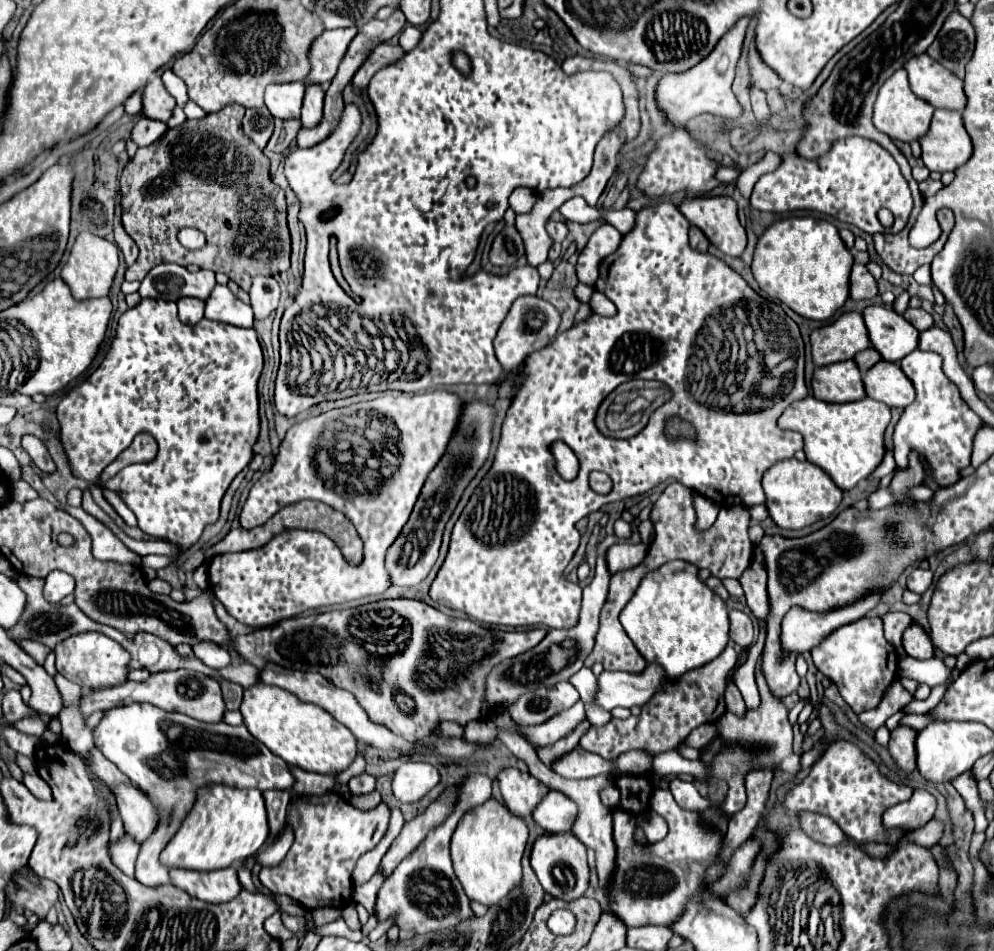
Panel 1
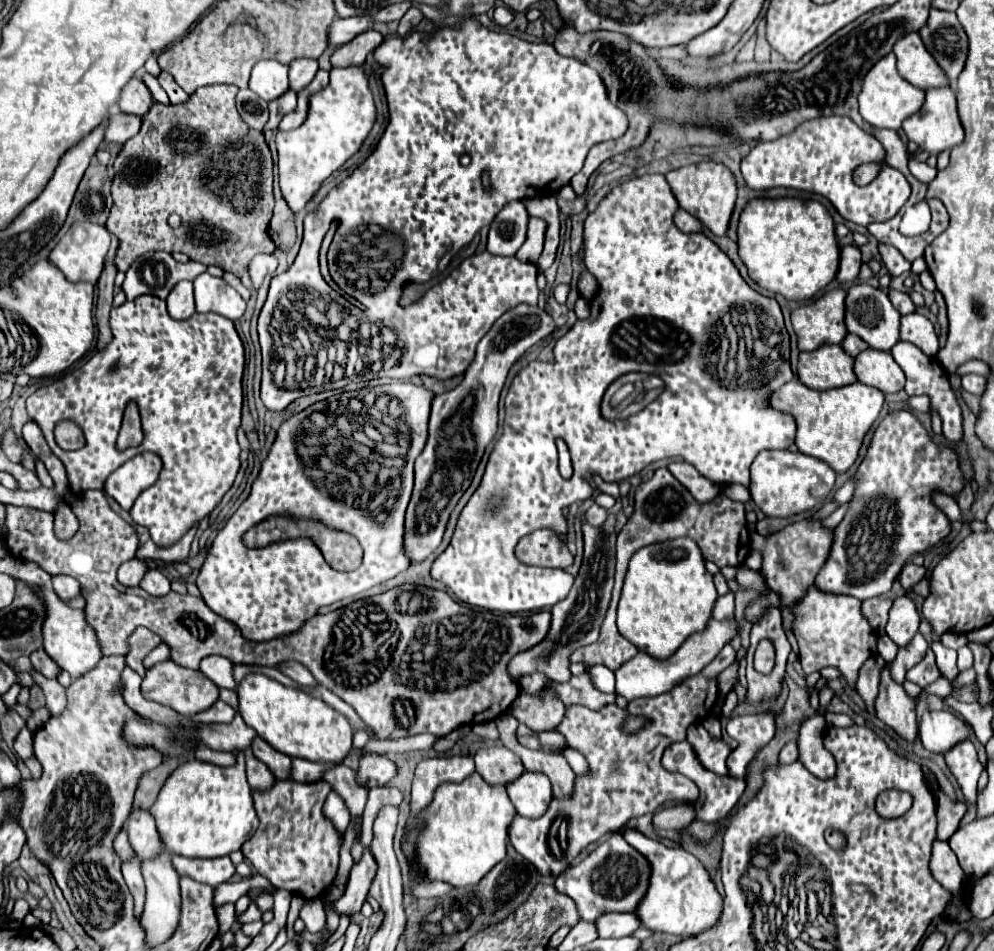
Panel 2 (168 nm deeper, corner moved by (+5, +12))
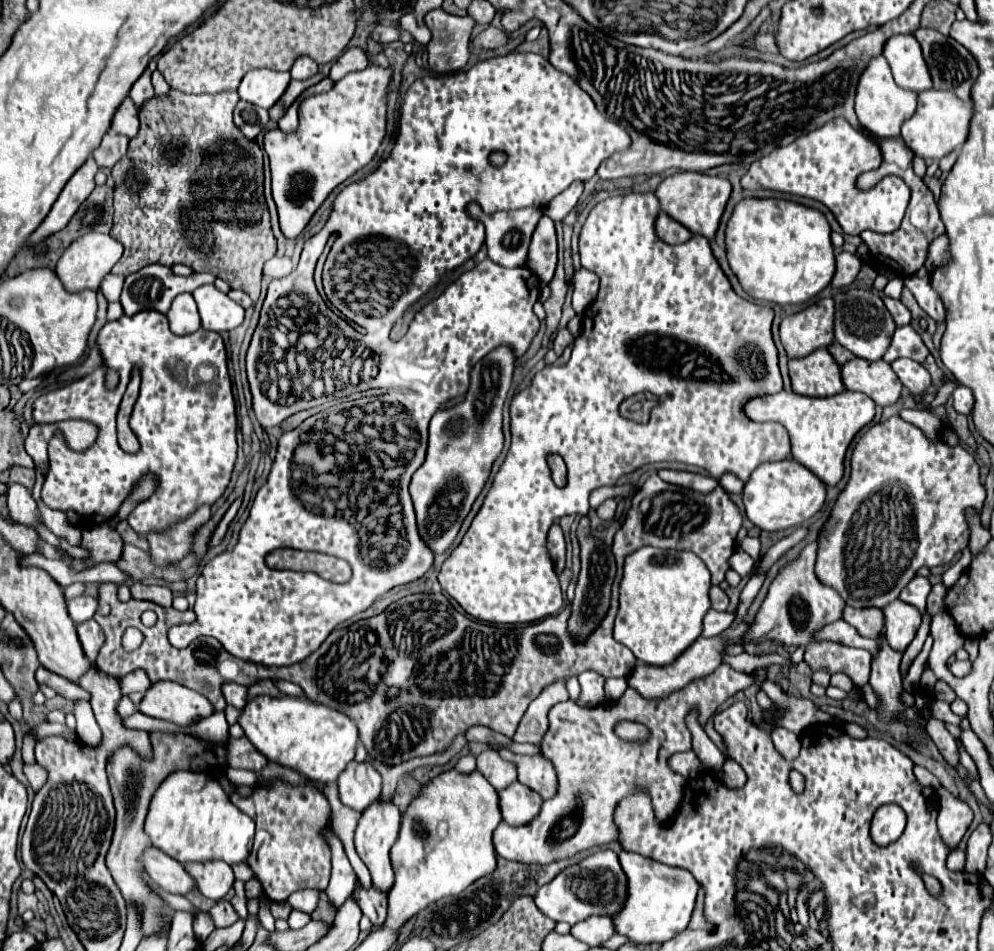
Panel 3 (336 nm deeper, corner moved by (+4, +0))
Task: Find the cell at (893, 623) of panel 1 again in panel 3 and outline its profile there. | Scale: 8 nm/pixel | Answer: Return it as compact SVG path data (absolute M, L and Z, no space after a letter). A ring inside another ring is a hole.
M846 604L844 608L844 620L852 624L860 636L866 638L878 638L884 630L884 614L880 608L852 608Z

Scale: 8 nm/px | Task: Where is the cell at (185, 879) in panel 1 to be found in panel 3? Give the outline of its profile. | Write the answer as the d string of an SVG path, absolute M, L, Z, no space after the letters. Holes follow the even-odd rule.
M220 860L188 862L188 864L184 864L184 868L196 880L198 890L210 900L220 900L234 884L232 868Z

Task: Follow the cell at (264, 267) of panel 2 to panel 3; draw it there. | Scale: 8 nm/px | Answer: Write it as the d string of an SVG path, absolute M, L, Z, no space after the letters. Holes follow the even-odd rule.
M274 256L264 265L264 274L272 279L286 277L293 270L293 264L287 256Z

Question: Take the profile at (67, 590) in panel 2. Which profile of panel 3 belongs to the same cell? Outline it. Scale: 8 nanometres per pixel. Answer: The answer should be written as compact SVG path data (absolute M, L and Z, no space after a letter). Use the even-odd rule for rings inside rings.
M80 596L74 600L68 600L68 612L70 612L74 624L90 620L96 614L96 610L98 610L98 598Z

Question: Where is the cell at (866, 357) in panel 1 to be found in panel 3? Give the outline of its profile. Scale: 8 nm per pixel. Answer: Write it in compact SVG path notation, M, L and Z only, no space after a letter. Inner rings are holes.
M832 342L832 346L828 346L828 352L834 356L834 360L836 360L840 366L846 364L846 362L850 362L850 360L854 358L854 354L848 352L848 350L844 350L838 342Z

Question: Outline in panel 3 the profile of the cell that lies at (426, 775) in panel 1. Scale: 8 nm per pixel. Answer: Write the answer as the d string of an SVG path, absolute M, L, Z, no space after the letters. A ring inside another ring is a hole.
M350 762L338 778L338 794L344 806L362 812L380 798L382 778L370 762Z

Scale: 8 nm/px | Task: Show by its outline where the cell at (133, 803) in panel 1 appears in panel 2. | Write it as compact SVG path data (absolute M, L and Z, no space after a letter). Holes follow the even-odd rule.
M133 810L127 818L125 830L129 834L131 848L139 858L151 858L165 850L155 828L155 818L149 810Z

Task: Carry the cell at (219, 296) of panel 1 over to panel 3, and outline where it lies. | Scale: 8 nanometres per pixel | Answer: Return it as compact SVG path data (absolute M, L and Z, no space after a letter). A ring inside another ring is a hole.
M214 284L200 286L192 296L198 304L204 330L228 332L242 324L244 308L222 294Z

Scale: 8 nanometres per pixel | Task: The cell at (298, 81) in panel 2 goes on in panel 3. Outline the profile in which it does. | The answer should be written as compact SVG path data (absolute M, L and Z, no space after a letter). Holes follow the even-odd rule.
M308 56L296 58L296 62L290 68L290 74L292 74L294 80L306 80L306 78L314 76L316 72L318 72L318 64L312 58L308 58Z

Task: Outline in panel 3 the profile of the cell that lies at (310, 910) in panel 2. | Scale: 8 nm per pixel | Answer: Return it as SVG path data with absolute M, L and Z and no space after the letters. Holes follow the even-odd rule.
M292 910L290 916L288 916L288 926L290 928L302 928L308 922L310 922L310 914L304 914L300 910Z

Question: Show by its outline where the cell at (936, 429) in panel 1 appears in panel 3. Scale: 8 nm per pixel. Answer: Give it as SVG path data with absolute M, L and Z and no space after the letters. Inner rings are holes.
M910 358L894 360L892 370L900 378L900 382L910 390L910 394L916 396L916 400L920 400L924 390L930 386L930 374L926 372L926 368Z

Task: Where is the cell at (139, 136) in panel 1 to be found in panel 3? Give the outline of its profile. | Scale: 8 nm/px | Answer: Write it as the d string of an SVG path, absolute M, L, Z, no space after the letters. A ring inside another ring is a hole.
M106 132L106 136L102 138L102 144L92 152L96 164L100 168L112 168L128 150L128 138L114 134L114 132Z

